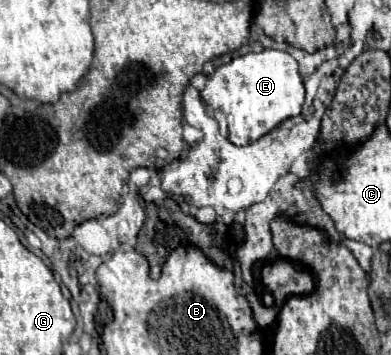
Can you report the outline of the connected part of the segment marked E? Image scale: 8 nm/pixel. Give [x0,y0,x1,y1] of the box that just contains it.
[200,49,304,145]

